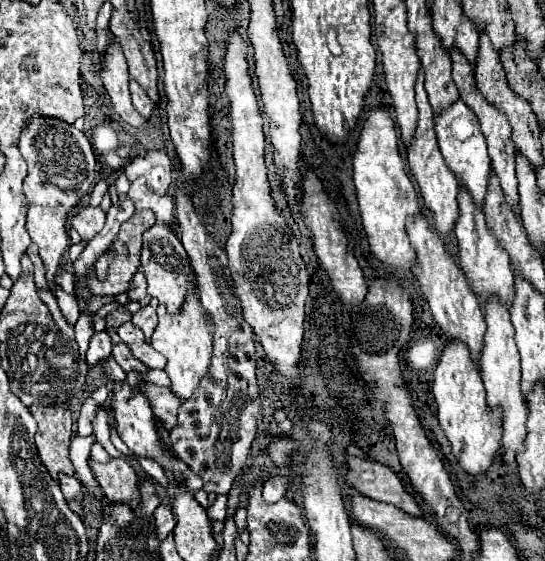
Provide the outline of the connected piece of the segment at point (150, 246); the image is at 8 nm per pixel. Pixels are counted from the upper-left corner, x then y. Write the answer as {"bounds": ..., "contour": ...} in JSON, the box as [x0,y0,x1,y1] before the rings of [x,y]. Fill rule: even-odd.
{"bounds":[140,221,192,315],"contour":[[[158,221],[154,227],[150,227],[144,233],[144,247],[142,247],[140,261],[142,261],[142,271],[146,275],[146,281],[148,281],[148,293],[152,297],[156,297],[160,301],[160,305],[166,307],[168,313],[174,313],[174,315],[180,313],[182,305],[186,301],[186,295],[192,287],[192,283],[190,283],[192,267],[190,267],[190,257],[188,257],[186,249],[182,247],[178,235],[168,225],[162,225]]]}

